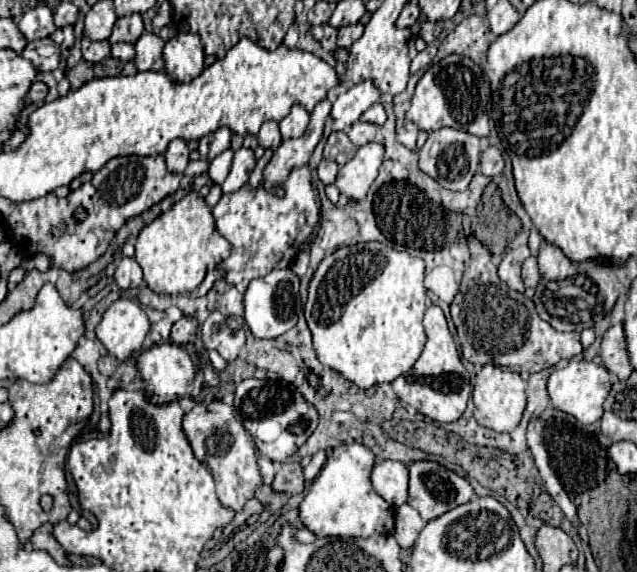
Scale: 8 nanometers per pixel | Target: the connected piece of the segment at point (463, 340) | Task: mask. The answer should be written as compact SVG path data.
M474 236L464 238L470 260L464 268L462 284L450 304L450 316L458 332L462 356L472 364L506 366L512 372L540 372L556 366L560 360L570 360L582 354L578 332L558 332L544 322L530 298L508 288L496 274L490 260L490 250Z

